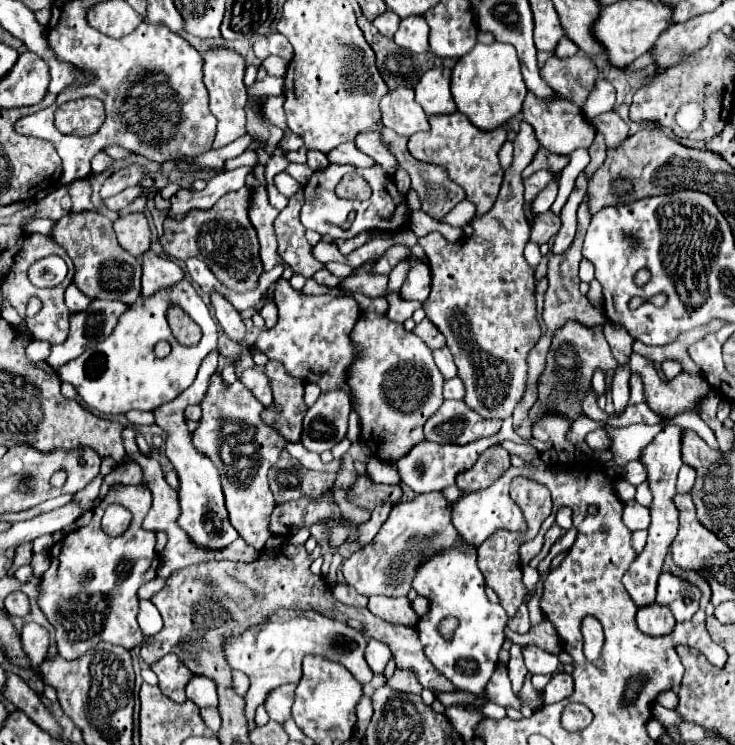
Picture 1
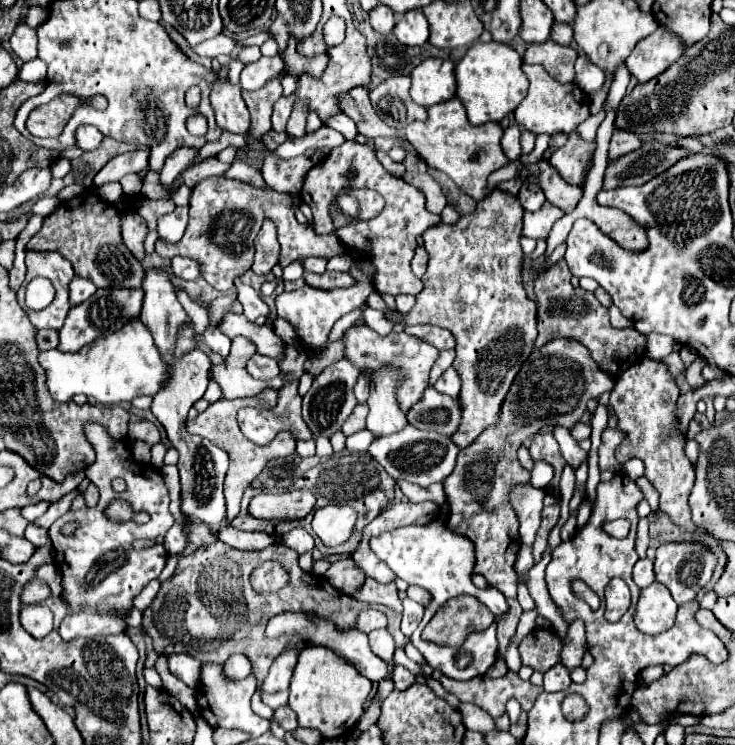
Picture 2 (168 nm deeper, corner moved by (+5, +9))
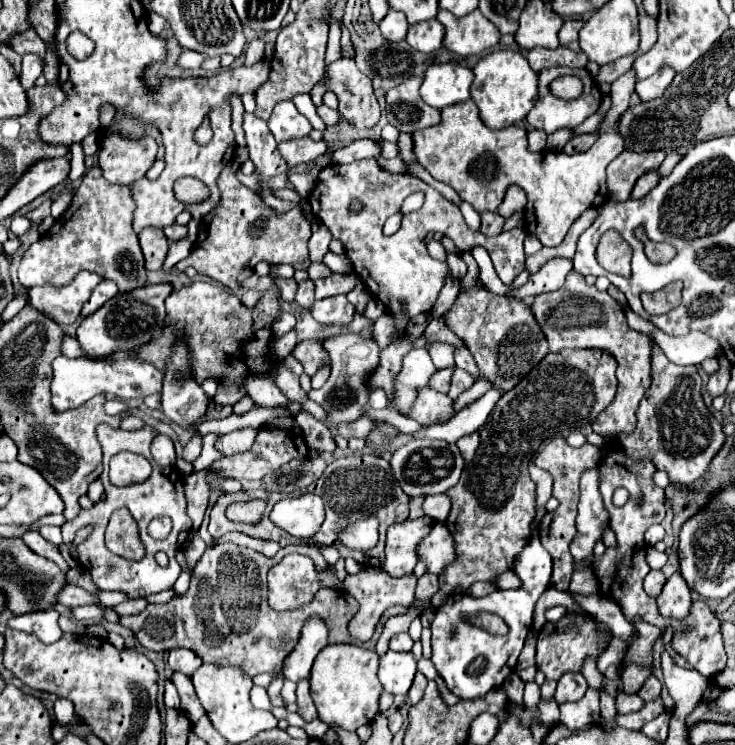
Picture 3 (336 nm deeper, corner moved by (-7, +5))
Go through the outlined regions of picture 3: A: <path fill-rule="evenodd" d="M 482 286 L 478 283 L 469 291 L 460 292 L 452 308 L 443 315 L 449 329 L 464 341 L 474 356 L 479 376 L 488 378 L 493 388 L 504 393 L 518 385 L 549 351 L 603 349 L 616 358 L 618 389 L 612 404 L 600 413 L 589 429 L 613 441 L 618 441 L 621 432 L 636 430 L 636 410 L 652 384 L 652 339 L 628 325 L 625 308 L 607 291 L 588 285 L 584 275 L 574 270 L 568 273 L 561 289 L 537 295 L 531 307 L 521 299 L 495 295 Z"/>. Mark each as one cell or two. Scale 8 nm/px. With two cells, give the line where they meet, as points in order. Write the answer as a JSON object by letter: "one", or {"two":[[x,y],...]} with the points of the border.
{"A":{"two":[[530,307],[531,313],[544,335],[550,350]]}}

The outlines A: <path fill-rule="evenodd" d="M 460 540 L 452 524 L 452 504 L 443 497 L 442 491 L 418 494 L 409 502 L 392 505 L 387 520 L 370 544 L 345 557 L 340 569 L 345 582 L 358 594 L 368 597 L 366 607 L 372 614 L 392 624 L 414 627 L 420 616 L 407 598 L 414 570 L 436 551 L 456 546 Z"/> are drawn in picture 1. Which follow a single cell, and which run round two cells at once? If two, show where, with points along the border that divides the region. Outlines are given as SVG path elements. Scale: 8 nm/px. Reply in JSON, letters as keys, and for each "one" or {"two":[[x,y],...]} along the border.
{"A":{"two":[[367,596],[384,594],[406,597]]}}

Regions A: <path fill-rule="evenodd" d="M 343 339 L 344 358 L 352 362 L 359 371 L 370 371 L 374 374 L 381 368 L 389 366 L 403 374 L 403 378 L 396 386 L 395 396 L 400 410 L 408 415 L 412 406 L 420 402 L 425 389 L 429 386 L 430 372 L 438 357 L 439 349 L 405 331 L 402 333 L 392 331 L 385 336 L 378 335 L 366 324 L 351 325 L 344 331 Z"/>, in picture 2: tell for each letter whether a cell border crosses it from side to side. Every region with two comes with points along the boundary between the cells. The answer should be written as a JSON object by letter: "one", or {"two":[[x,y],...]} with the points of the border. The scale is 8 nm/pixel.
{"A":"one"}

